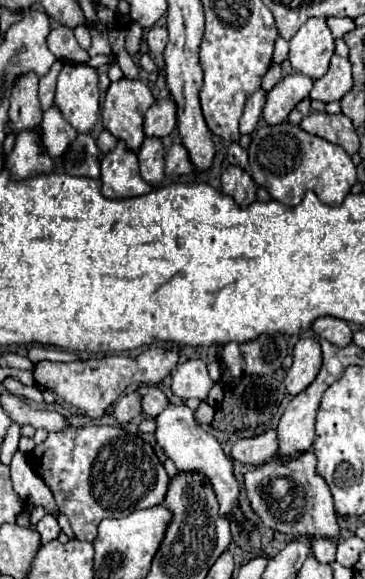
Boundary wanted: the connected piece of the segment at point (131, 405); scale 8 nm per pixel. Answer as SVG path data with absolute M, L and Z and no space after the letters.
M138 389L128 391L126 395L122 395L120 401L116 403L116 409L114 409L114 417L120 423L132 421L140 413L142 413L142 405L140 405L140 393L138 393Z

